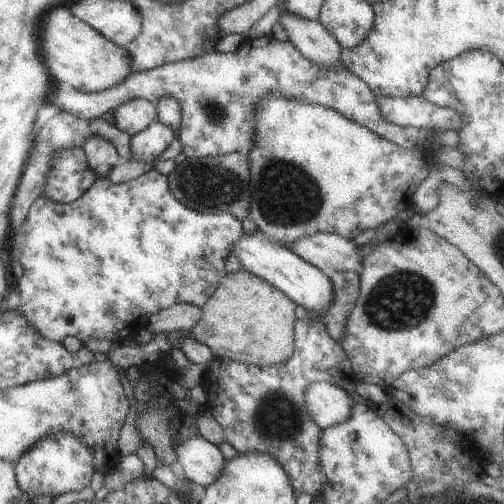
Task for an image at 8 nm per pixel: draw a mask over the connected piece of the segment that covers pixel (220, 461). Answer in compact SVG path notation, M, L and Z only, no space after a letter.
M201 436L183 440L175 448L175 453L186 480L205 487L221 478L227 461L218 445L204 440Z

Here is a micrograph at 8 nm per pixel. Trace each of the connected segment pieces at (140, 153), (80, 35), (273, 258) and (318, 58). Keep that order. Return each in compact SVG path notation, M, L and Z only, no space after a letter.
M158 121L150 123L144 130L132 135L131 158L146 163L156 160L176 138L177 133L172 127Z
M53 8L44 16L40 40L46 68L61 85L87 93L100 92L134 73L124 47L110 42L66 8Z
M242 235L231 246L231 254L238 257L244 269L283 292L292 302L295 302L298 306L303 306L309 314L321 316L330 308L334 291L329 274L306 262L301 256L284 245L274 240L268 242L261 235Z
M282 11L278 22L284 27L288 40L302 56L326 68L340 65L341 46L318 19L303 19Z

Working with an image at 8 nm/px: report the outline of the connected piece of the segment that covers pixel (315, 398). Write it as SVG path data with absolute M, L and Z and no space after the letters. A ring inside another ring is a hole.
M327 381L307 385L304 400L310 418L322 431L350 418L355 405L349 391Z

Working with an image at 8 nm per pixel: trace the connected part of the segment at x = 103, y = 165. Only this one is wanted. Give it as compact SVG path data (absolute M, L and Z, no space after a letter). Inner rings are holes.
M98 135L89 136L82 146L87 158L87 165L98 177L108 177L114 166L122 163L116 147Z

